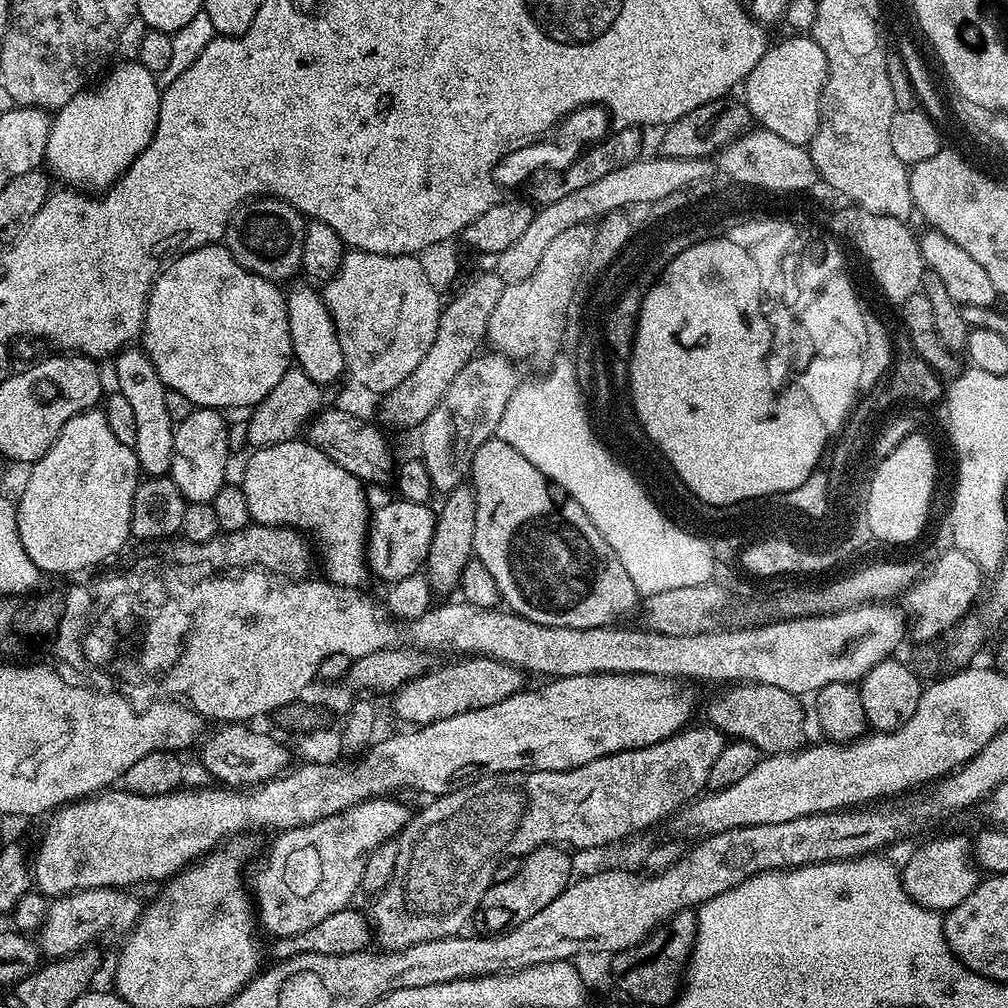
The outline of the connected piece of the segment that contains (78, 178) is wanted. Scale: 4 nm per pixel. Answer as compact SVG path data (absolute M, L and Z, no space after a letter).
M120 62L117 65L99 82L70 98L70 102L52 116L44 159L55 179L57 176L64 180L60 182L77 190L111 188L134 158L146 150L156 132L162 95L157 77L139 62Z

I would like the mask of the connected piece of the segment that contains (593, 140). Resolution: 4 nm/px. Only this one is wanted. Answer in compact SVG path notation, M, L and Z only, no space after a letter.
M587 104L576 108L574 111L569 112L556 125L549 138L515 148L514 151L510 151L504 155L495 164L495 168L492 171L492 178L497 184L497 187L507 190L507 188L514 188L522 183L522 185L525 185L536 171L544 169L551 172L563 171L579 157L581 152L604 140L609 135L611 128L612 119L607 108L598 104Z

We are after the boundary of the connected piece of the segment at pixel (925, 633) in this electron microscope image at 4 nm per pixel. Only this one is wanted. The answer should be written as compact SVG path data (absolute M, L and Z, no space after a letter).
M945 550L941 551L936 557L934 562L930 563L926 570L913 581L911 587L909 587L905 594L904 610L908 617L908 630L909 633L918 640L928 640L924 642L930 642L930 640L942 633L944 630L949 631L953 629L964 616L966 616L972 609L972 605L981 588L982 580L984 580L983 571L977 566L977 563L964 551L958 550Z

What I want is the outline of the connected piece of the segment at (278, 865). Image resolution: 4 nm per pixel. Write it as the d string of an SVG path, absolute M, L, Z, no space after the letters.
M377 798L299 828L281 831L264 865L256 872L254 900L258 905L259 927L277 938L293 936L349 907L356 892L361 891L362 874L372 851L399 837L409 819L407 806L399 804L396 798Z

